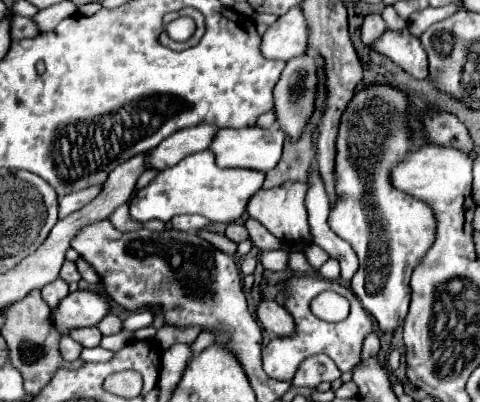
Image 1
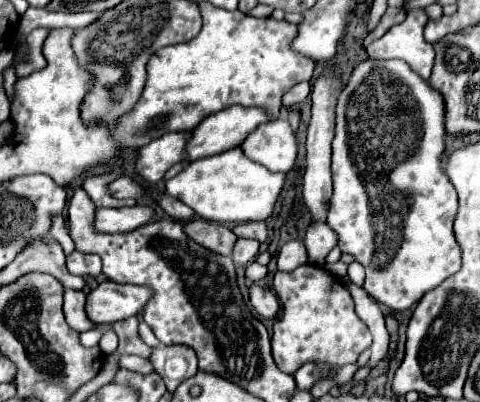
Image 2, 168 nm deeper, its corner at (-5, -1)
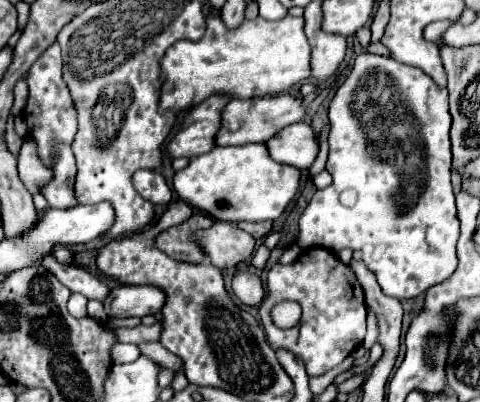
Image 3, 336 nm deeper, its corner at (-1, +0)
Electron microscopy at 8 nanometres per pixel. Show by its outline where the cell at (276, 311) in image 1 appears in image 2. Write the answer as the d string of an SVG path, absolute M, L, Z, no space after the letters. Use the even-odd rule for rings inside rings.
M253 285L249 289L251 293L251 305L263 319L275 319L279 313L279 299L271 289L263 289L259 285Z

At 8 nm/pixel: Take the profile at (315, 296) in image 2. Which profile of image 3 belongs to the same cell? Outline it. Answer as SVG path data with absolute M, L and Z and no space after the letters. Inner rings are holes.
M309 248L293 264L275 264L267 272L267 294L259 304L259 316L273 348L291 350L295 356L303 358L309 376L321 376L363 344L367 308L363 288L357 284L349 264L341 262L337 254L327 248ZM283 300L299 302L303 308L301 322L289 330L277 328L269 316L269 310Z

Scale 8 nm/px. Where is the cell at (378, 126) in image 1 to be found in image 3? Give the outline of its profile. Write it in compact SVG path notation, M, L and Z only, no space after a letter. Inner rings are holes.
M363 52L361 56L357 56L351 74L347 76L347 80L341 84L341 88L337 90L337 94L331 100L329 106L329 122L331 122L331 132L329 132L329 160L327 160L327 172L333 176L333 184L317 190L315 196L311 198L307 210L303 212L301 220L299 220L299 238L297 244L307 250L313 246L323 246L329 250L343 250L343 248L351 248L351 250L361 250L363 252L363 262L367 264L367 268L377 276L377 282L381 286L381 290L385 292L385 296L403 300L403 298L417 298L419 294L423 294L427 288L447 280L455 268L457 268L457 252L455 252L455 244L459 238L459 220L455 216L455 196L453 196L453 188L451 188L451 142L449 142L449 126L451 126L451 114L447 108L447 90L439 88L429 76L425 76L425 72L421 72L415 66L409 64L401 64L389 56L377 56L371 52Z

